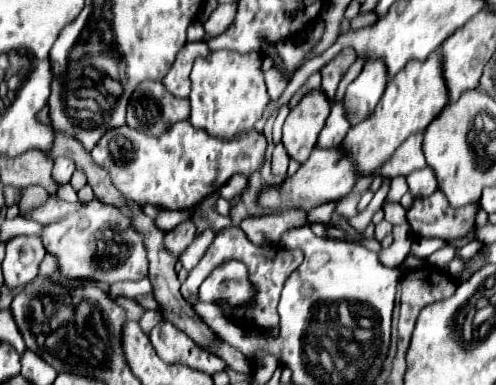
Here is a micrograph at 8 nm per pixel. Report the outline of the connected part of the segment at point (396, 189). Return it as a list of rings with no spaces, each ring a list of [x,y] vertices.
[[[396,176],[396,178],[392,178],[392,186],[390,186],[390,192],[388,192],[388,198],[398,202],[398,200],[404,196],[406,190],[408,190],[406,178],[404,178],[404,176]]]

